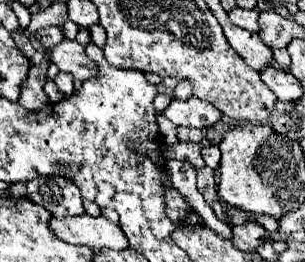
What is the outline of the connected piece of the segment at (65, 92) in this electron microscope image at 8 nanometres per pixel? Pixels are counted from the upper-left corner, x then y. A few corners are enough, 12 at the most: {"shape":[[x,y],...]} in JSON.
{"shape":[[59,73],[55,85],[63,99],[73,93],[73,75]]}

